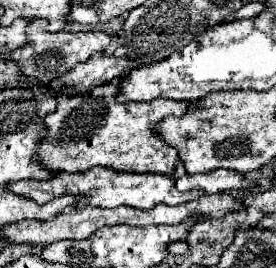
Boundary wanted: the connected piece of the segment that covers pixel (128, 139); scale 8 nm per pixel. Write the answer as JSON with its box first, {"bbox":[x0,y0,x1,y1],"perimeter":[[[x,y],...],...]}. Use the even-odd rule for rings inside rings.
{"bbox":[37,83,195,174],"perimeter":[[[105,83],[99,87],[91,87],[73,97],[59,97],[57,111],[45,117],[45,125],[49,133],[41,141],[37,157],[51,171],[69,171],[83,173],[87,167],[145,167],[153,163],[153,172],[173,174],[179,157],[177,151],[155,133],[155,127],[165,117],[179,117],[187,113],[195,103],[191,101],[173,101],[173,99],[155,99],[155,101],[133,101],[121,103],[117,101],[119,85]]]}

